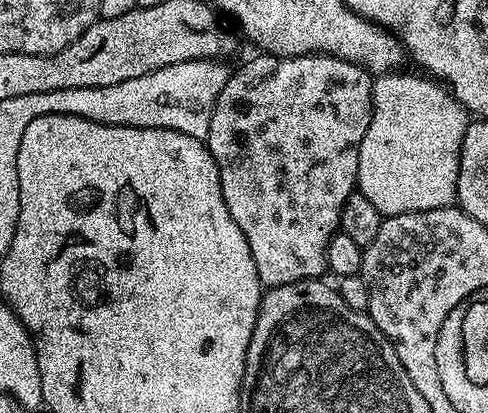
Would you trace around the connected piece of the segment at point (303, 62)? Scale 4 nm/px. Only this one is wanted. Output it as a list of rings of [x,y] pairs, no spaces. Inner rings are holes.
[[[307,53],[304,57],[256,56],[260,57],[246,62],[237,73],[235,70],[229,76],[226,87],[222,87],[222,95],[218,95],[210,119],[210,131],[206,144],[218,167],[218,175],[222,183],[222,199],[226,199],[230,219],[234,219],[234,223],[238,223],[238,231],[242,231],[242,235],[246,235],[246,243],[250,243],[250,255],[254,255],[254,267],[258,267],[261,286],[271,287],[295,281],[315,281],[325,276],[328,268],[326,247],[340,228],[340,216],[346,199],[357,188],[358,155],[362,147],[362,139],[366,139],[366,127],[370,127],[372,118],[374,77],[364,66],[356,65],[353,61],[346,59],[332,57],[329,53]]]

